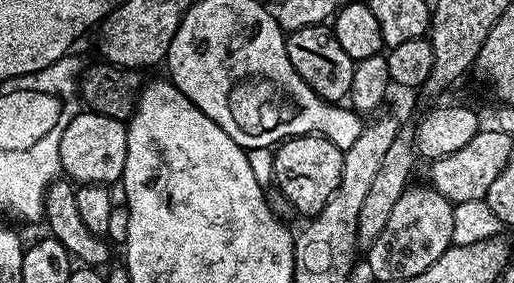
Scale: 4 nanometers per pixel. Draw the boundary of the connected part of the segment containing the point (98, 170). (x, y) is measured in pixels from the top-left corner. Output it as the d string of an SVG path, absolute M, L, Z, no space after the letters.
M86 109L70 122L60 137L60 161L62 171L75 184L117 184L124 173L124 161L128 153L127 124L121 119L104 117Z

